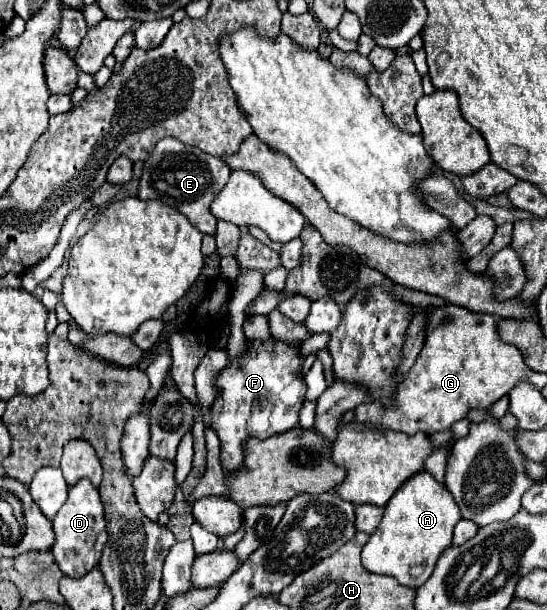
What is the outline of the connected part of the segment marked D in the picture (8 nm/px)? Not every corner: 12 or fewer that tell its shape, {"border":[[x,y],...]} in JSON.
{"border":[[89,478],[53,520],[51,552],[65,576],[99,564],[103,504]]}

